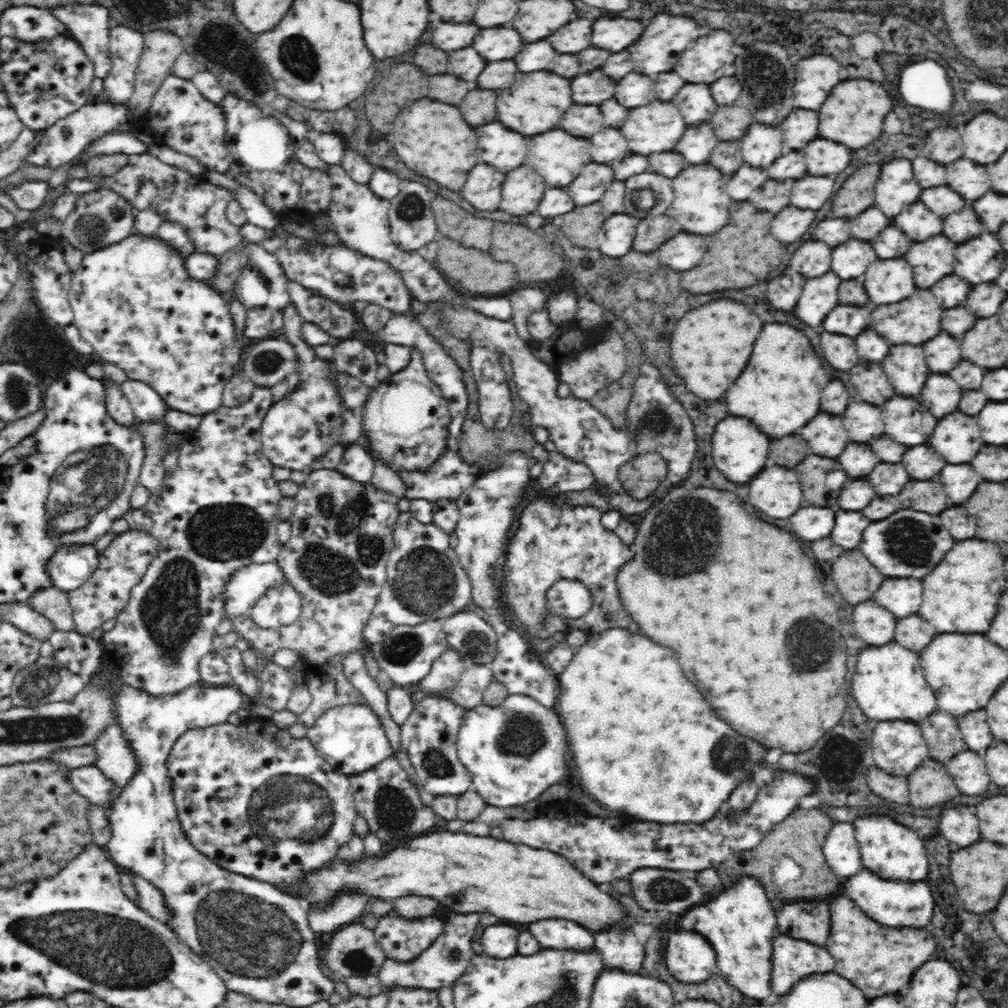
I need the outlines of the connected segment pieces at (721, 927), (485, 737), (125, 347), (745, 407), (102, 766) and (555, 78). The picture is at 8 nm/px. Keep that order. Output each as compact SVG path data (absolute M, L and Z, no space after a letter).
M756 878L734 880L732 887L723 888L711 896L708 904L690 910L680 926L682 930L696 930L706 936L718 954L718 970L738 992L750 998L764 1000L772 996L770 972L772 972L772 940L776 932L776 912L766 898L766 890Z
M523 694L508 695L496 706L482 703L467 710L457 732L457 756L471 773L472 789L488 805L501 809L537 800L548 786L566 778L566 754L569 751L559 715L540 701Z
M133 234L120 242L112 243L110 246L92 251L91 253L86 253L84 260L81 262L81 267L73 273L68 296L74 316L73 324L78 327L82 338L93 346L96 359L112 362L118 368L126 371L128 379L136 379L136 381L148 383L148 385L152 386L152 389L156 390L156 393L160 394L160 397L163 398L164 403L170 410L178 410L194 416L203 416L216 411L219 406L223 405L225 384L239 370L238 365L241 364L240 361L244 360L244 344L240 336L237 336L236 329L234 329L234 320L232 315L230 315L227 295L218 292L218 288L210 286L207 281L192 278L186 270L185 257L167 242L155 236L144 237Z
M764 324L748 368L728 388L726 404L732 416L752 420L764 434L782 438L802 428L820 412L820 392L828 376L804 332L788 324Z
M111 724L108 728L104 728L96 741L92 742L92 747L96 751L94 764L108 781L114 783L112 790L112 800L110 806L106 806L106 810L110 810L117 796L122 789L128 784L128 781L136 774L136 757L128 745L128 741L124 739L120 727Z
M544 70L518 74L518 76L520 80L508 90L502 90L498 96L498 102L496 102L498 120L510 130L516 130L524 136L534 136L534 134L542 134L546 130L558 128L564 110L574 104L570 94L570 82L558 74L544 72Z

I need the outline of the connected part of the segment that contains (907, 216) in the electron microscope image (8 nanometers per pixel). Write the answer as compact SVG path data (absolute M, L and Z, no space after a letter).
M922 202L908 206L908 210L904 210L900 218L896 218L894 226L900 226L900 230L904 230L904 234L916 242L922 242L928 236L936 236L942 232L942 220L932 214Z

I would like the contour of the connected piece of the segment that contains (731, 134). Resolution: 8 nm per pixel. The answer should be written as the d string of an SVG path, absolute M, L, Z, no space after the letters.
M720 106L708 124L714 128L718 140L738 140L750 128L752 116L740 106Z

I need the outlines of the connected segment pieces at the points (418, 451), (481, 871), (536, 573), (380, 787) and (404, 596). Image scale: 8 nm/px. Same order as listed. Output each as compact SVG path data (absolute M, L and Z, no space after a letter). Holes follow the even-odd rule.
M411 349L410 364L398 373L391 373L382 382L370 387L370 396L364 404L362 414L362 433L368 438L370 451L383 465L401 476L404 471L429 471L433 464L448 450L448 428L452 414L448 400L444 398L440 387L428 377L421 354Z
M434 832L434 834L428 834L428 836L420 836L420 838L414 838L410 842L406 842L404 846L396 848L396 850L390 850L388 854L380 856L380 858L366 858L360 862L360 864L354 864L354 866L344 866L344 864L334 864L330 870L320 870L316 874L312 874L304 884L304 894L306 894L306 900L310 904L326 904L330 902L334 896L338 896L342 890L360 890L362 894L370 894L370 896L376 896L376 898L382 898L382 900L394 900L394 898L400 898L400 896L408 896L408 894L418 894L418 896L430 896L430 898L436 898L440 904L444 906L450 906L454 908L456 912L490 912L494 914L496 918L500 920L508 920L508 922L514 922L514 924L528 924L532 922L532 918L548 918L548 914L560 914L562 918L576 918L576 922L584 922L584 926L588 926L585 930L600 930L596 926L600 926L600 922L608 922L608 918L616 918L616 914L624 914L626 918L630 918L626 914L626 910L622 908L621 904L618 904L611 892L604 892L599 885L593 880L586 878L581 872L578 872L570 861L559 854L554 854L549 850L528 848L528 846L518 846L518 844L510 844L510 842L502 842L502 840L496 840L496 838L480 838L480 836L470 836L470 834L462 834L462 832Z
M540 496L522 510L517 520L519 526L516 534L508 544L507 560L502 566L502 588L513 613L533 636L550 638L556 632L569 633L572 630L583 630L588 634L615 628L632 632L638 630L638 624L622 606L616 586L616 574L624 564L632 561L634 554L630 545L601 523L601 514L601 510L594 506L567 506L554 497ZM562 578L583 582L593 594L593 606L581 616L582 624L572 624L572 619L564 617L554 617L546 609L548 588ZM604 614L610 614L610 620L606 620Z
M387 758L360 774L348 775L354 789L355 809L368 823L370 833L380 836L382 844L400 842L400 838L412 838L412 834L424 834L436 826L436 814L423 803L416 783L394 759Z
M410 511L399 514L393 531L385 583L363 630L363 642L369 648L371 644L382 642L396 626L418 626L428 619L443 621L468 608L472 581L449 540L440 526L421 523Z

